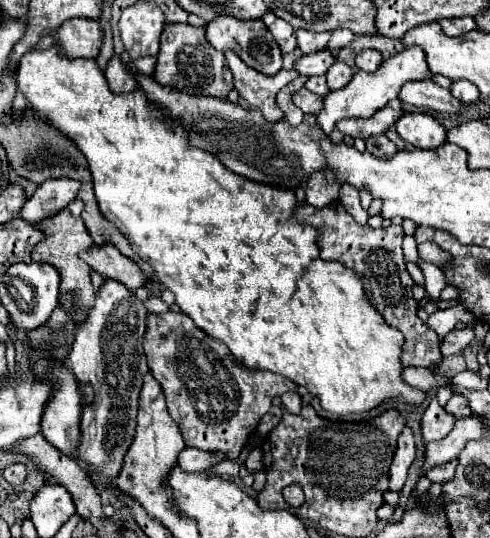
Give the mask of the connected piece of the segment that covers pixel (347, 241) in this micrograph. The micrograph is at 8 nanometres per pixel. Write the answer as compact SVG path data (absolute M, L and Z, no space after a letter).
M309 204L297 206L295 216L299 222L307 222L319 230L319 248L323 260L335 260L361 276L365 294L373 302L373 306L383 314L383 318L399 328L405 336L403 344L403 366L423 366L431 368L441 362L439 354L439 338L437 334L417 318L417 300L413 298L413 278L405 268L405 256L401 250L403 228L399 224L391 224L387 228L373 230L371 226L359 226L351 214L341 204L331 204L325 208L313 208Z

